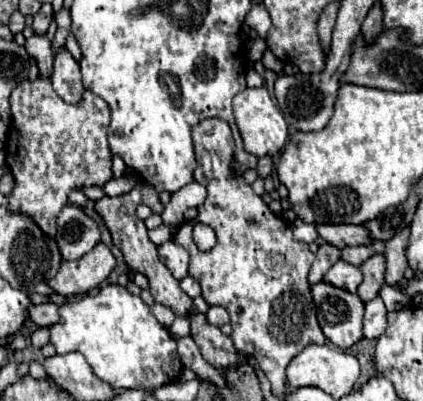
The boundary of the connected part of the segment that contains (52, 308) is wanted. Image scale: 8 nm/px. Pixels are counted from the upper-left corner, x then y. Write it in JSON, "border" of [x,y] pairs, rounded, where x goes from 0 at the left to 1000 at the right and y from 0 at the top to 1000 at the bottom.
{"border":[[[102,756],[102,761],[73,761],[64,776],[69,776],[69,800],[87,805],[92,815],[121,815],[130,810],[139,796],[135,796],[135,761],[125,756]]]}

